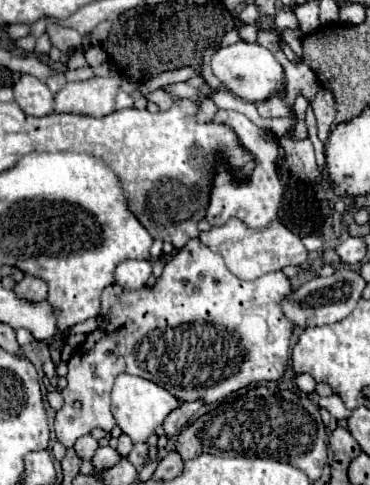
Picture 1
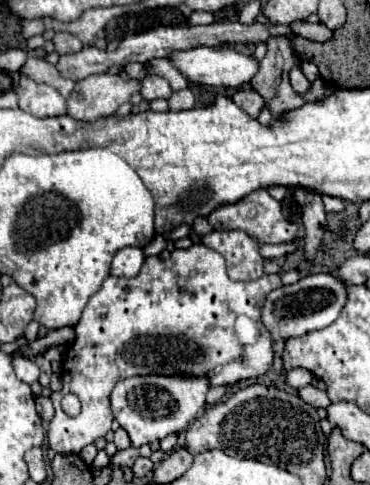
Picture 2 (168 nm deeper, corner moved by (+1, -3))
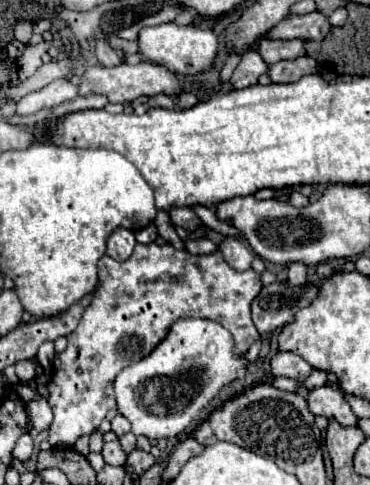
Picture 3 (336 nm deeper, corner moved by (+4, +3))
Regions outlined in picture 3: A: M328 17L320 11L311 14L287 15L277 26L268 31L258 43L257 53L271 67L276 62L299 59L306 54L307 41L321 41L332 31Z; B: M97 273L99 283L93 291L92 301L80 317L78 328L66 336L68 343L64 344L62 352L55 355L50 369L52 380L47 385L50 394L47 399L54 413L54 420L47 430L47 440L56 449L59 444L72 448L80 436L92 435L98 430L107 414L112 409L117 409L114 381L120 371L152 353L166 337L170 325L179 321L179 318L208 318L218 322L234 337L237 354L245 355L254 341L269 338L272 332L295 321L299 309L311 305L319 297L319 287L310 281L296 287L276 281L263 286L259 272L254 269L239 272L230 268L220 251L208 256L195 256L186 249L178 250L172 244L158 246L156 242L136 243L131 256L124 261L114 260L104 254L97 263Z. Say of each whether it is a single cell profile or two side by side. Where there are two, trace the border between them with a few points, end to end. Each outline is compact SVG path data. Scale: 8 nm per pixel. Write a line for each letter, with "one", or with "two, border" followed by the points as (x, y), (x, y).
A: two, border (266, 37), (300, 37), (305, 42)
B: two, border (263, 286), (250, 304), (250, 316), (253, 325), (261, 337)

